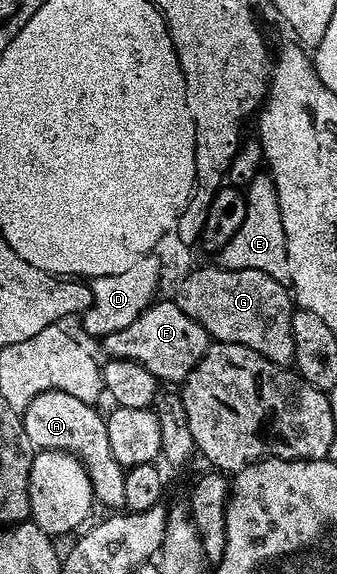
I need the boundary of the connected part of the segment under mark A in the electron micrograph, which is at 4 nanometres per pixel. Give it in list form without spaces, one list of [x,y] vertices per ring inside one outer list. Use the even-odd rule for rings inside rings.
[[[48,391],[39,393],[19,415],[19,431],[25,434],[27,442],[37,451],[68,451],[77,456],[85,467],[87,477],[93,486],[93,498],[105,509],[125,507],[123,487],[126,468],[115,461],[111,453],[111,441],[107,441],[106,416],[97,412],[98,408],[91,403],[71,397],[71,393]]]

